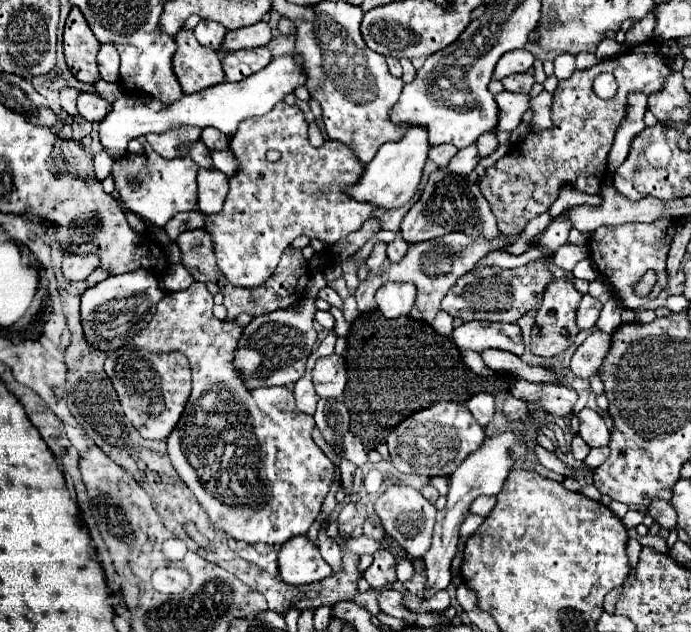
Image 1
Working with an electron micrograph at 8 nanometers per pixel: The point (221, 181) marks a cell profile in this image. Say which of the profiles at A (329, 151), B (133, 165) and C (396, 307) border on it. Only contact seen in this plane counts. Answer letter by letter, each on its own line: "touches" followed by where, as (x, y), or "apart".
A: touches (223, 203)
B: touches (197, 188)
C: apart

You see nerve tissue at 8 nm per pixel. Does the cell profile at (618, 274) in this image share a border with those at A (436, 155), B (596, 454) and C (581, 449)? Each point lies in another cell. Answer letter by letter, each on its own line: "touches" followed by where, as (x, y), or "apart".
A: apart
B: apart
C: apart

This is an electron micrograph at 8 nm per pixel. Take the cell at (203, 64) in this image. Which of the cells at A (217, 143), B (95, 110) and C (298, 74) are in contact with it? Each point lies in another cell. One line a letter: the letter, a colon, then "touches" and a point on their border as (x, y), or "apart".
A: apart
B: apart
C: touches (206, 87)

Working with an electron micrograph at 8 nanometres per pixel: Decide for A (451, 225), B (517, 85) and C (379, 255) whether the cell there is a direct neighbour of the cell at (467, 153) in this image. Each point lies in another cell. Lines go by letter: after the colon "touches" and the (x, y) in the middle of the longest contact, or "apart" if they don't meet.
A: touches (455, 171)
B: apart
C: apart

